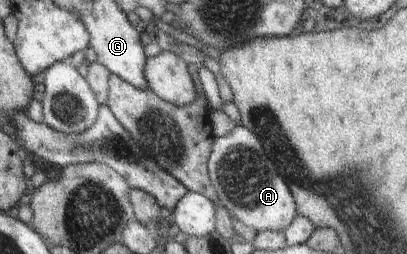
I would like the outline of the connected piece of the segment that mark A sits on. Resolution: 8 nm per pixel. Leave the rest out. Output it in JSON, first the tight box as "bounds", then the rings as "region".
{"bounds":[209,125,298,232],"region":[[[238,125],[226,136],[216,137],[209,169],[211,170],[211,183],[219,196],[220,205],[231,214],[233,219],[241,220],[246,226],[255,228],[256,232],[283,231],[298,215],[290,187],[276,170],[272,160],[268,162],[268,154],[264,154],[264,148],[258,136],[244,125]]]}

